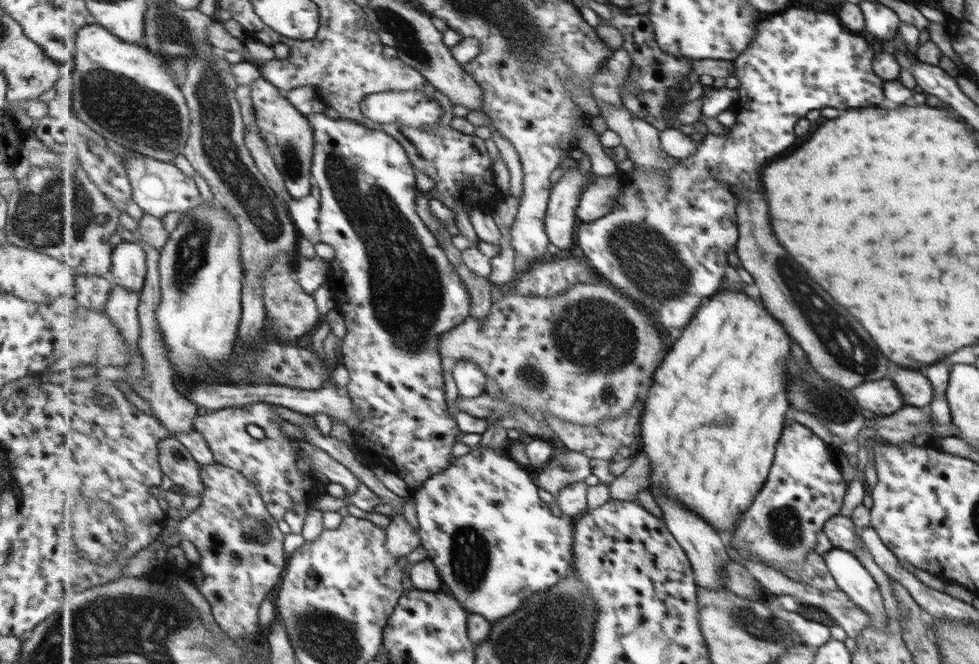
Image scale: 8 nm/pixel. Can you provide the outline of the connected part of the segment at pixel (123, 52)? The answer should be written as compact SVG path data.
M91 20L87 26L84 26L77 34L78 51L76 52L76 64L74 67L74 76L69 84L77 84L77 92L81 90L81 76L85 76L91 70L109 70L109 72L119 72L125 74L133 80L137 80L139 84L163 94L165 98L171 98L173 104L177 104L177 112L181 114L181 120L177 122L181 124L179 136L190 136L190 107L186 102L186 96L183 94L182 87L177 84L174 74L170 71L163 59L158 55L151 54L147 48L131 44L111 32L110 29L101 26L99 23Z

